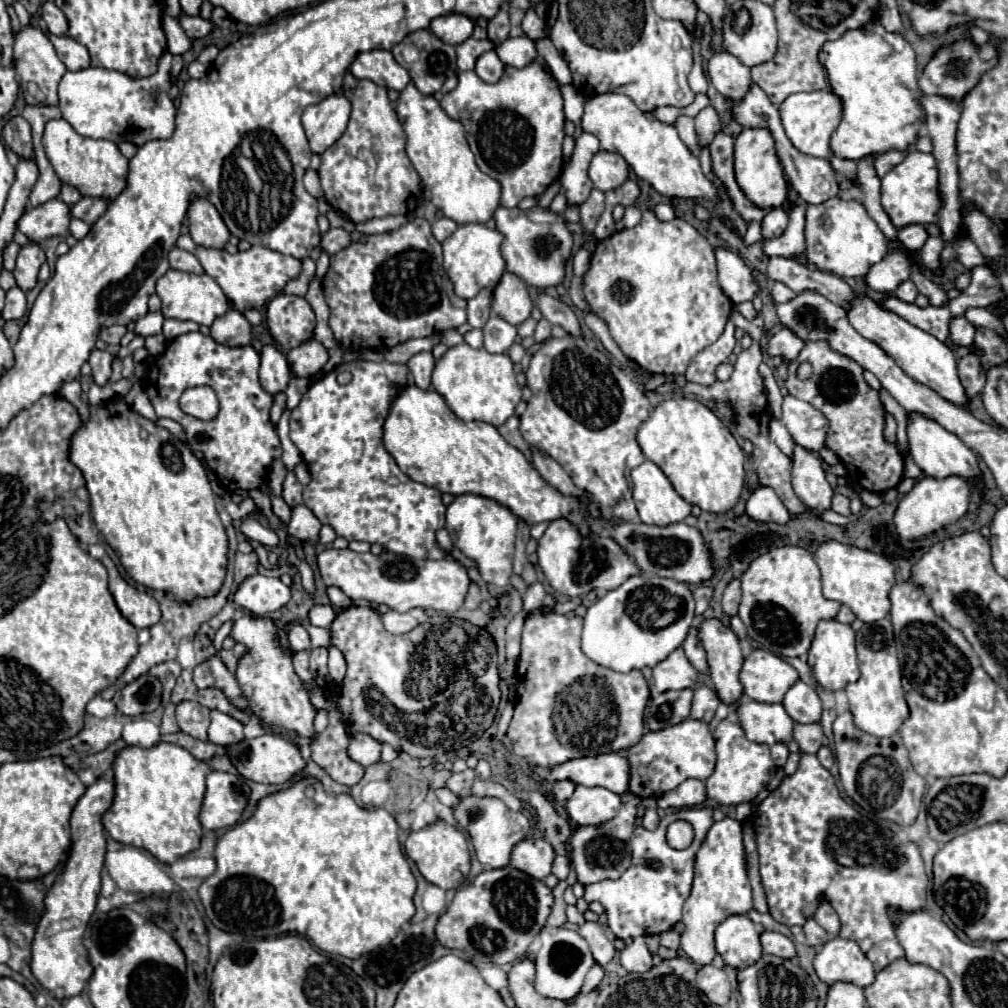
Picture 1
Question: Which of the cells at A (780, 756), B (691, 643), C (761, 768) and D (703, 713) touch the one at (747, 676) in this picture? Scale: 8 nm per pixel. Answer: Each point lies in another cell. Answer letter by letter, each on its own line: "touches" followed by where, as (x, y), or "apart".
A: apart
B: apart
C: apart
D: apart

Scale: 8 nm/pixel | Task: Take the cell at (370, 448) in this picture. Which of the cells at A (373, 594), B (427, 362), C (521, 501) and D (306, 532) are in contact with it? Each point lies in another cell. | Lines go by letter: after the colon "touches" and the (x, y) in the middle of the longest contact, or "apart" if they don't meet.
A: touches (411, 557)
B: touches (409, 372)
C: touches (392, 456)
D: touches (313, 512)

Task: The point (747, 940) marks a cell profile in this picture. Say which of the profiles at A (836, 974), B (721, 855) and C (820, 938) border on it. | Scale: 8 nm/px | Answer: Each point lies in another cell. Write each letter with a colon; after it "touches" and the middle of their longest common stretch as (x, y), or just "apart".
A: apart
B: touches (718, 925)
C: apart

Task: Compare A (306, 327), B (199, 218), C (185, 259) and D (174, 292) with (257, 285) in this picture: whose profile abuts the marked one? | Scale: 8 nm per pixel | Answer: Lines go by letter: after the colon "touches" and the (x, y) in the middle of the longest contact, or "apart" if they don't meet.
A: touches (270, 299)
B: touches (203, 245)
C: touches (193, 255)
D: touches (218, 285)

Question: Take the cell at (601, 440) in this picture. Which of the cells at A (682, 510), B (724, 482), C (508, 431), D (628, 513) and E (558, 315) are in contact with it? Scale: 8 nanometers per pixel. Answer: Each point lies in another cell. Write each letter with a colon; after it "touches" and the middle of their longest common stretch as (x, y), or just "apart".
A: touches (630, 473)
B: touches (636, 435)
C: touches (522, 435)
D: touches (618, 502)
E: touches (575, 335)

